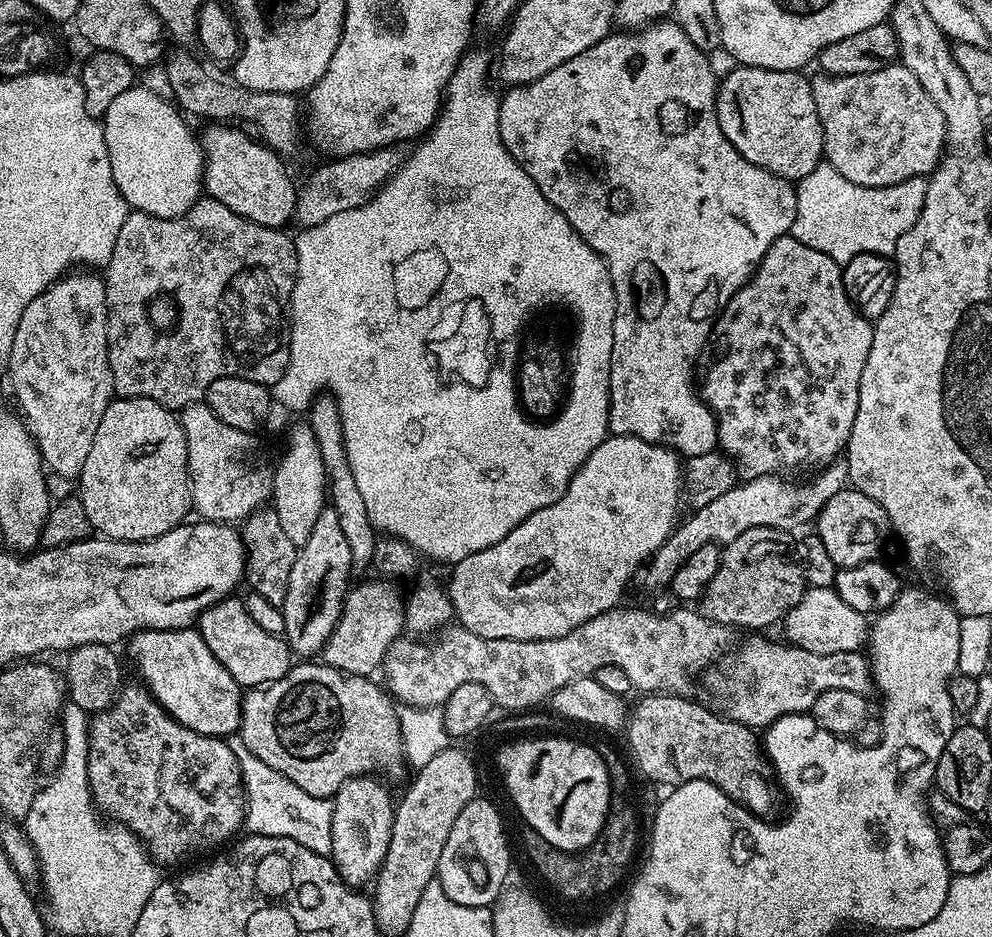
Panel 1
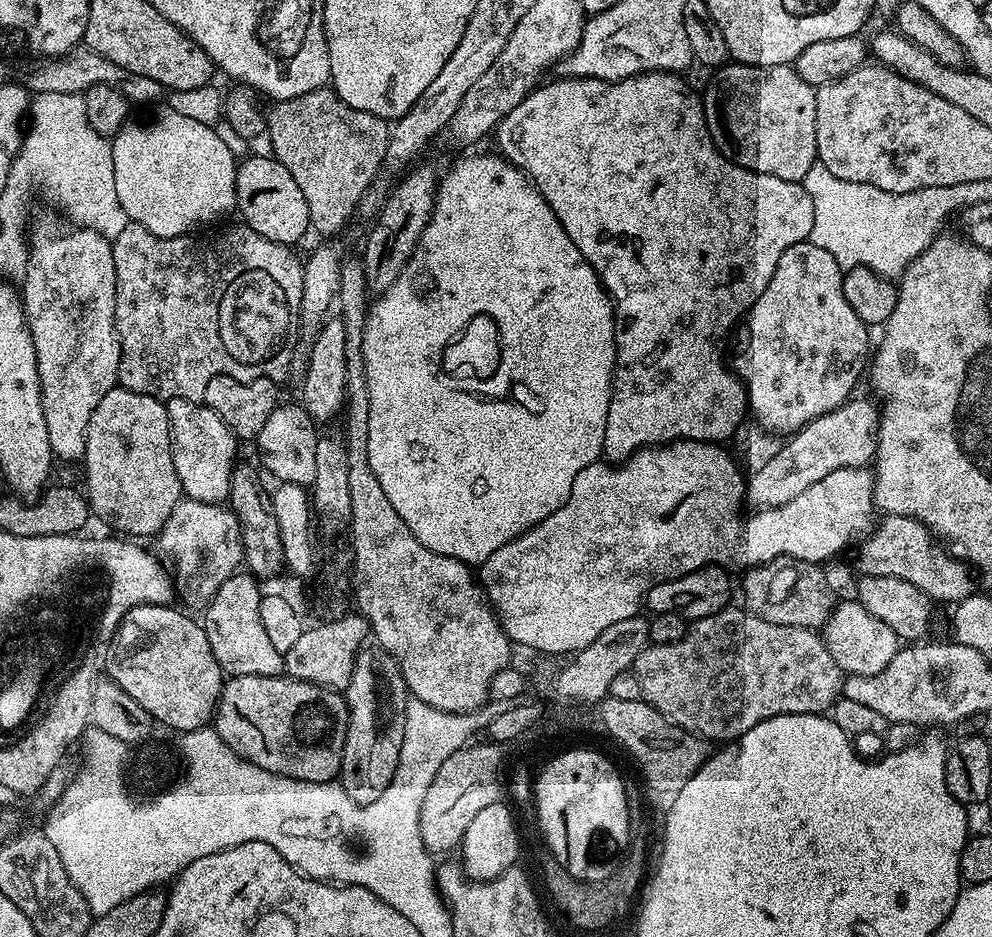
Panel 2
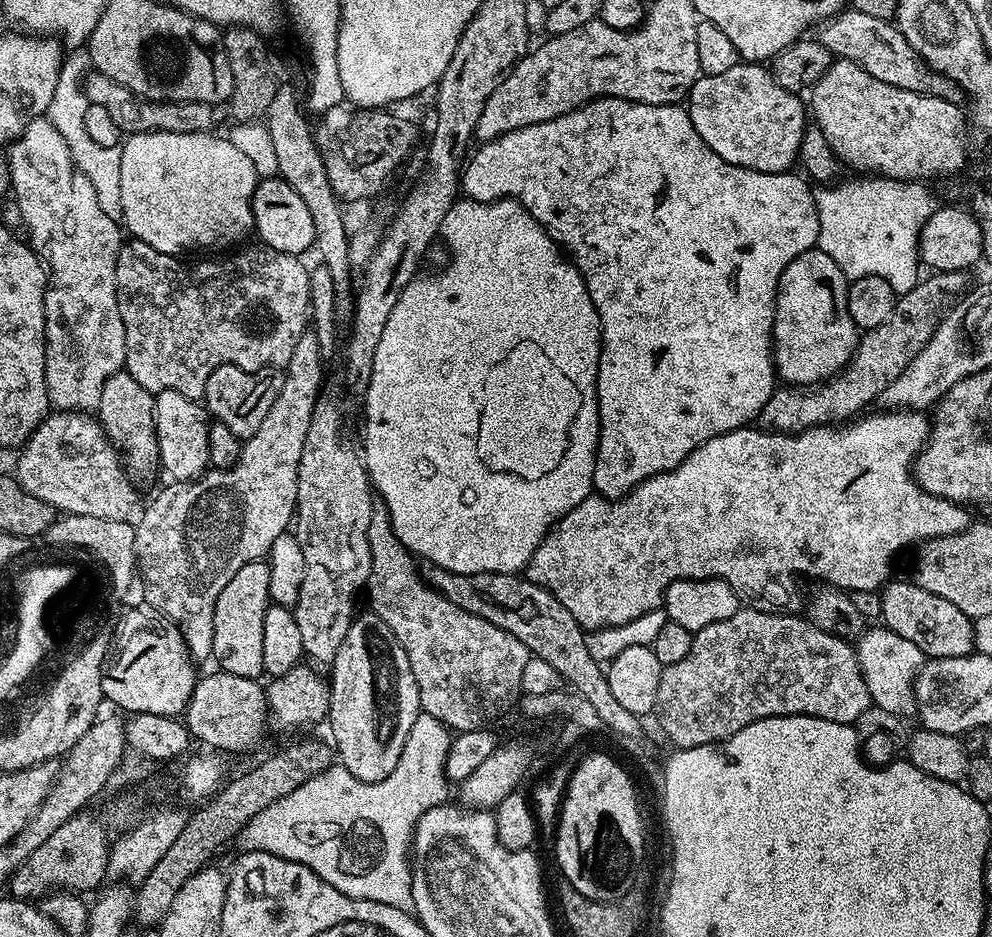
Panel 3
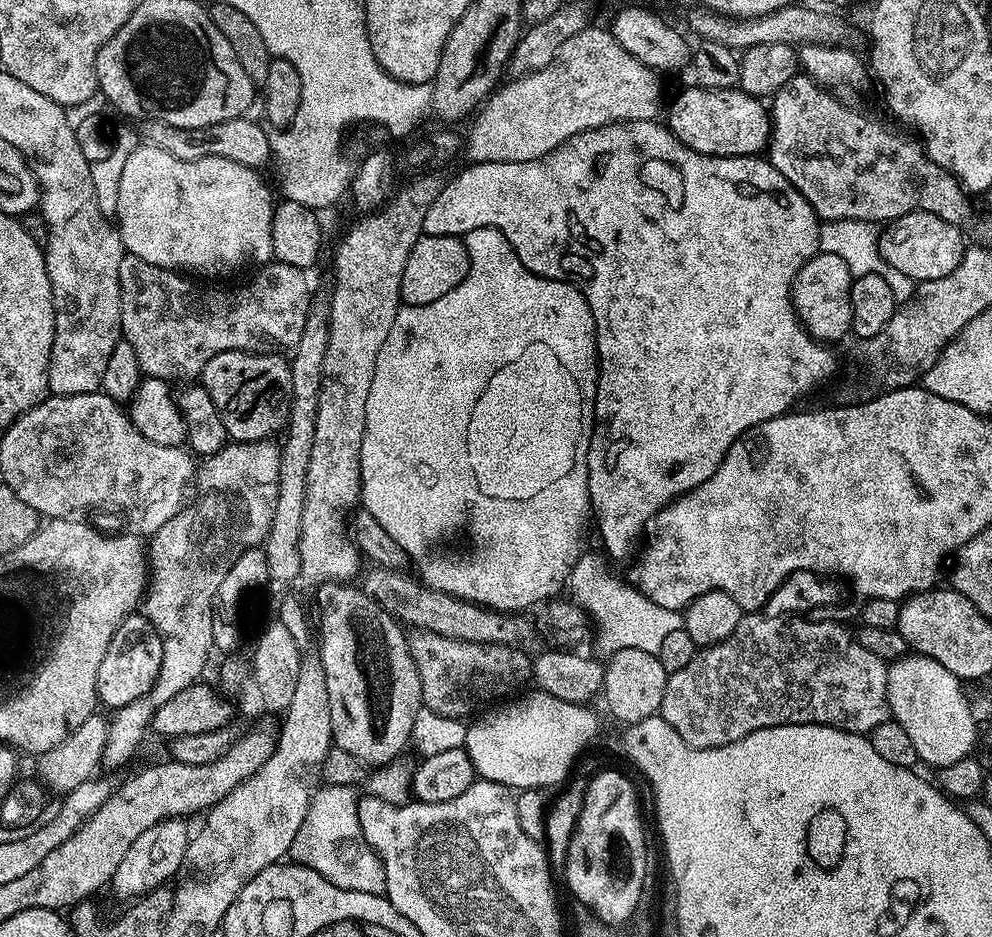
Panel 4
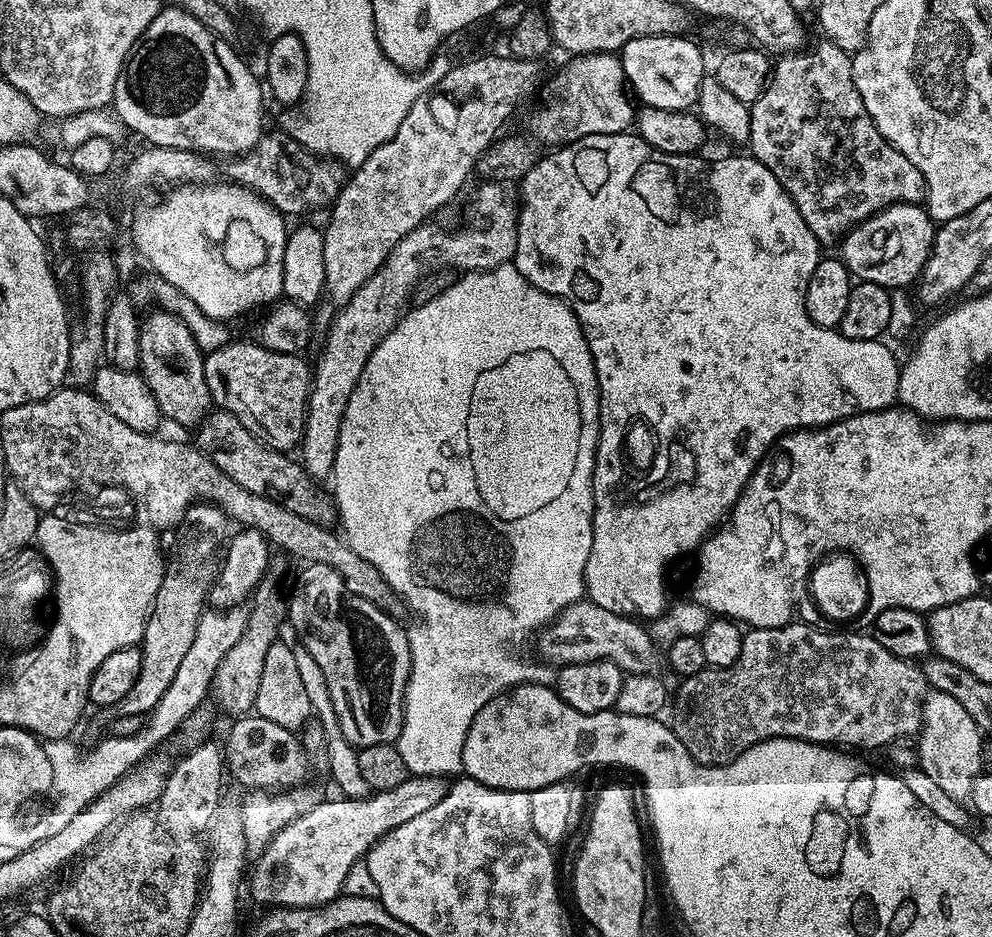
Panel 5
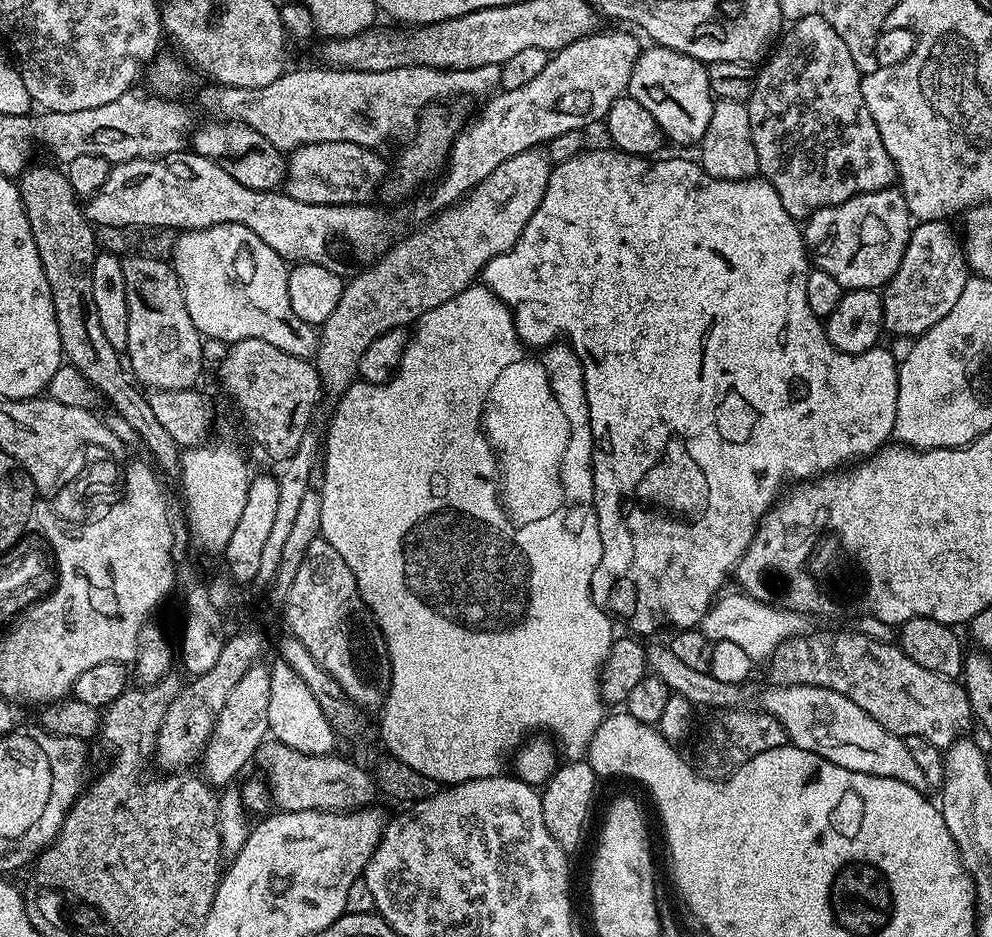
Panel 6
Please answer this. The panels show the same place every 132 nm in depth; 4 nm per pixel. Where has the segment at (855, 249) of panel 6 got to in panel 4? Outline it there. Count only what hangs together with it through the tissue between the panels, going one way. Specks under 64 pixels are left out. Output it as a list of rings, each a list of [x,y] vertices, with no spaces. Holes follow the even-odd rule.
[[[911,212],[891,221],[879,233],[880,257],[894,270],[906,274],[911,280],[917,282],[946,278],[946,274],[950,274],[950,270],[954,270],[954,266],[962,262],[966,251],[964,236],[960,231],[957,225],[938,218],[938,214]]]

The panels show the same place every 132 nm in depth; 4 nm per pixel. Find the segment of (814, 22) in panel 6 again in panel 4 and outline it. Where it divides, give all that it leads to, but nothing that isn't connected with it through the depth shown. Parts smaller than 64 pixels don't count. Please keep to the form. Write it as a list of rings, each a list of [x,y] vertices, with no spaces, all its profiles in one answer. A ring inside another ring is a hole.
[[[798,74],[779,88],[770,100],[772,134],[768,138],[766,159],[780,171],[786,182],[790,182],[790,186],[794,186],[794,190],[798,190],[798,194],[802,194],[802,198],[806,198],[806,202],[810,202],[821,221],[867,220],[869,224],[880,226],[911,212],[929,212],[960,226],[963,220],[971,218],[969,193],[949,172],[929,159],[915,139],[907,140],[891,132],[874,117],[851,108],[836,96],[839,95],[835,91],[817,84],[808,75]]]

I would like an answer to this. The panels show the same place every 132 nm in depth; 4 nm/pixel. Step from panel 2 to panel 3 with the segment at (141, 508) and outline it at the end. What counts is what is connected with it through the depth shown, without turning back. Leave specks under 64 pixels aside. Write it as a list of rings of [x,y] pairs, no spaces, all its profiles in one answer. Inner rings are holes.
[[[121,370],[106,378],[106,386],[102,386],[102,398],[95,411],[110,442],[126,457],[129,473],[157,471],[160,455],[154,426],[153,393],[138,386],[138,382],[134,382],[134,378],[127,370]]]

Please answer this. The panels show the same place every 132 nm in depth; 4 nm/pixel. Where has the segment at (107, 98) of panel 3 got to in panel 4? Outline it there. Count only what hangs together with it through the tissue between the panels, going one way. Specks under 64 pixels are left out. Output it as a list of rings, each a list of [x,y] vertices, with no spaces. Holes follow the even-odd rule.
[[[243,116],[238,119],[228,119],[226,122],[215,123],[214,126],[201,128],[179,128],[161,120],[146,120],[142,124],[143,139],[155,148],[166,150],[166,154],[174,154],[174,158],[197,160],[207,156],[222,157],[258,170],[271,159],[271,137],[258,123],[249,118]]]

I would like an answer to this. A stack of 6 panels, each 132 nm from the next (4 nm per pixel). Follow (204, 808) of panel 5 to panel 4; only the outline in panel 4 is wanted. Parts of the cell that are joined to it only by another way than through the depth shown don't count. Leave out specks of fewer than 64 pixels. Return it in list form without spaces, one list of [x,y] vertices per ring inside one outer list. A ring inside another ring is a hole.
[[[169,818],[158,822],[158,826],[150,826],[139,838],[134,838],[130,850],[126,850],[122,862],[118,862],[118,870],[114,870],[110,892],[123,902],[131,902],[156,888],[167,885],[177,875],[186,854],[190,830],[183,819]]]

